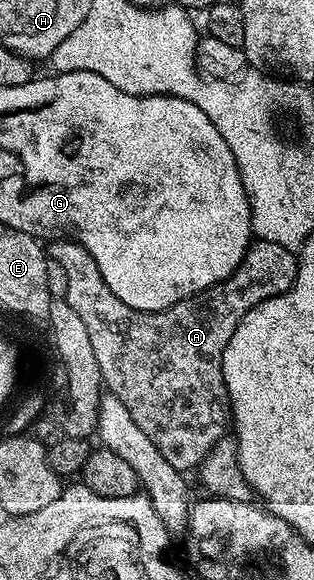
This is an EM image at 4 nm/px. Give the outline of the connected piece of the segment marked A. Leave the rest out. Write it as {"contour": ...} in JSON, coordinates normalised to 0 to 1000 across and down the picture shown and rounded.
{"contour":[[[197,409],[182,416],[162,417],[153,426],[153,440],[156,445],[175,447],[207,464],[207,469],[217,471],[210,524],[229,533],[242,533],[242,541],[255,545],[280,567],[280,588],[293,588],[293,609],[306,609],[306,629],[318,629],[318,643],[325,645],[334,672],[347,679],[369,683],[382,691],[395,691],[395,705],[408,705],[408,712],[420,712],[420,726],[433,726],[433,733],[446,733],[446,740],[459,740],[459,747],[471,747],[471,760],[484,760],[484,767],[497,767],[497,774],[510,774],[510,781],[522,781],[522,795],[535,795],[535,802],[548,802],[583,816],[615,814],[640,800],[646,788],[713,753],[701,747],[694,726],[675,722],[675,678],[688,671],[688,653],[694,653],[701,643],[643,643],[643,636],[656,636],[656,629],[707,626],[707,605],[726,595],[752,560],[790,536],[866,512],[901,509],[930,493],[949,476],[946,438],[927,428],[904,422],[879,422],[879,416],[822,412],[799,417],[780,443],[764,450],[764,457],[717,484],[675,491],[659,502],[643,502],[634,509],[615,509],[611,514],[573,519],[519,536],[436,536],[408,526],[395,526],[395,519],[382,519],[382,512],[369,512],[369,505],[357,505],[357,498],[344,498],[331,478],[318,478],[318,464],[306,464],[306,450],[293,450],[280,429],[268,429],[261,421],[236,417],[232,410]]]}

